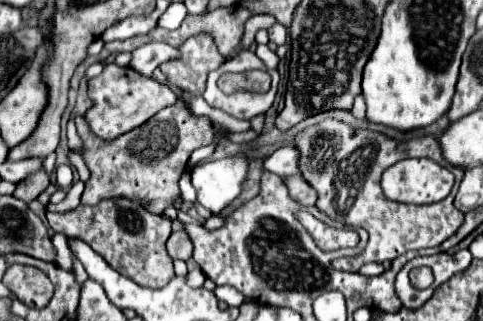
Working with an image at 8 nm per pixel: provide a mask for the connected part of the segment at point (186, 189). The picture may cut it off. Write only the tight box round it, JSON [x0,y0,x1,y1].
[178,170,196,204]

